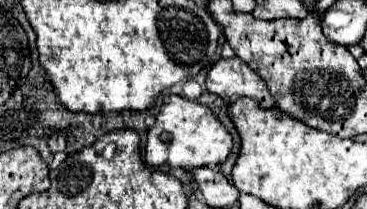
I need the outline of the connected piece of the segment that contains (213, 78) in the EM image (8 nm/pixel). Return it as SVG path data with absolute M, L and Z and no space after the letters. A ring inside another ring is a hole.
M220 58L206 76L206 88L222 98L250 96L258 98L264 108L274 108L276 98L270 94L268 84L240 58Z

